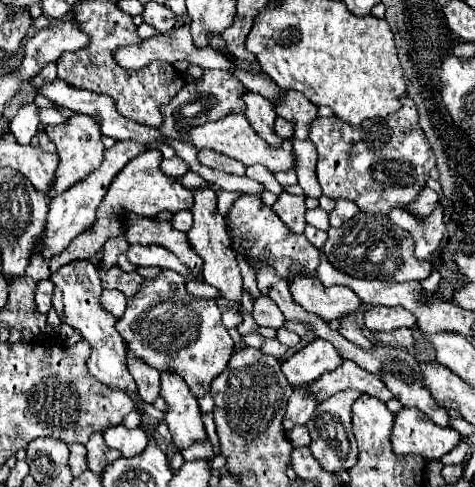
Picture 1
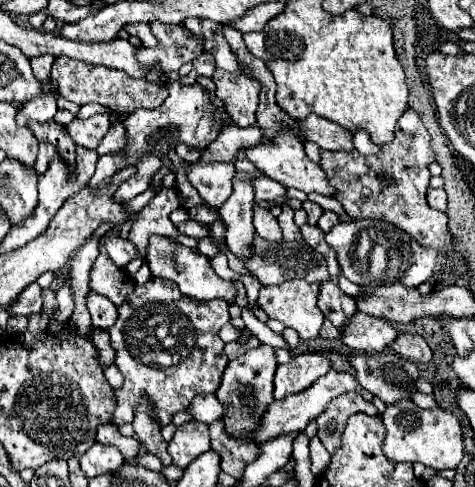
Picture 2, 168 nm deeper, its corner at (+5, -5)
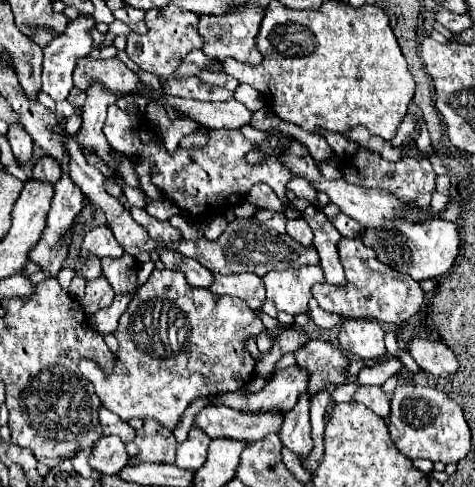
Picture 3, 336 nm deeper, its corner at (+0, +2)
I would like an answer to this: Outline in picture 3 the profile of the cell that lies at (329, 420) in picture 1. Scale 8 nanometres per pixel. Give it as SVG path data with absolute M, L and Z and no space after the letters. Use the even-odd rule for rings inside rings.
M365 385L365 387L361 387L355 393L353 401L365 404L379 417L383 417L383 419L389 417L389 413L391 413L391 403L389 403L391 397L385 391L381 391L377 385Z

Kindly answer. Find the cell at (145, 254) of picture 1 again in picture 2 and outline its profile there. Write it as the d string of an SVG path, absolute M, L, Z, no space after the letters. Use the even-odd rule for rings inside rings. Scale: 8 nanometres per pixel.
M104 236L104 242L106 242L108 256L120 268L124 268L128 262L132 262L138 256L136 244L132 244L130 240L122 240L118 236Z

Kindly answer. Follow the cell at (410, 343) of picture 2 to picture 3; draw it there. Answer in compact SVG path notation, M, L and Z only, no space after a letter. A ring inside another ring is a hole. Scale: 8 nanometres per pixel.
M415 337L409 343L409 353L419 369L427 371L433 377L449 377L459 371L457 357L441 341Z

